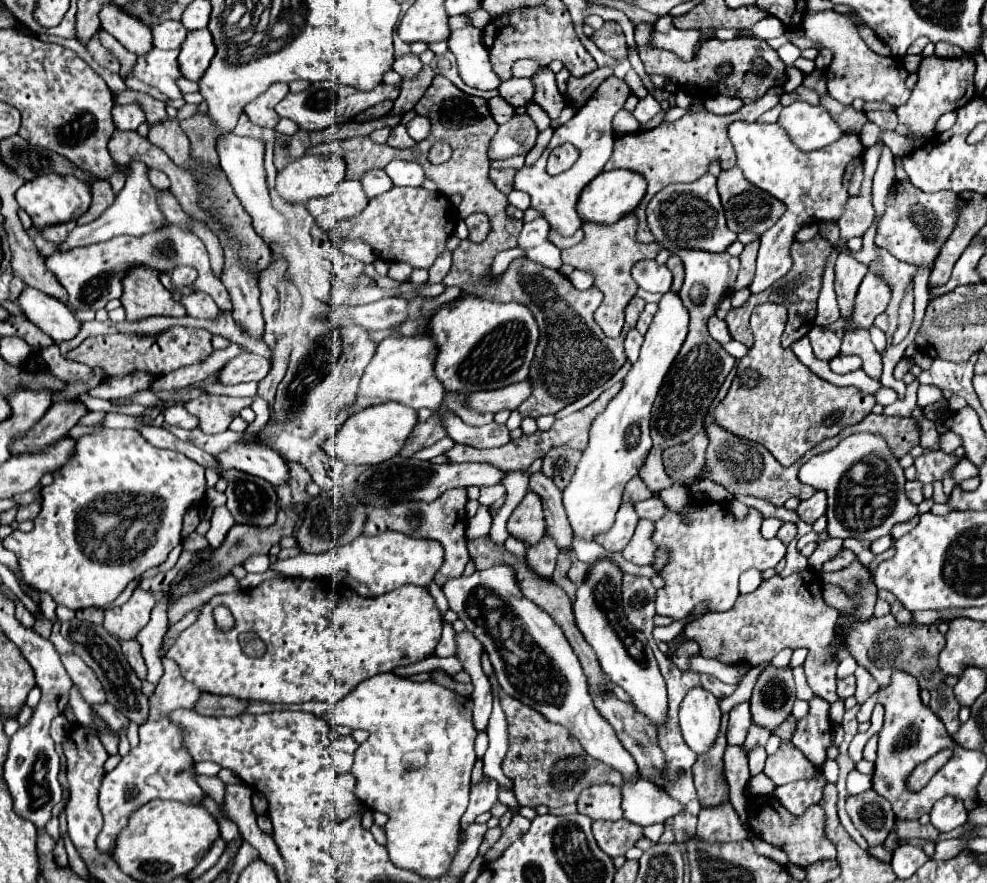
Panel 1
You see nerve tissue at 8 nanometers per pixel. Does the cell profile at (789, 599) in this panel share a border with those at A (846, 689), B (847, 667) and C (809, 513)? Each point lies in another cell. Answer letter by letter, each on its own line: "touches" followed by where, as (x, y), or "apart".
A: touches (836, 689)
B: touches (837, 667)
C: apart

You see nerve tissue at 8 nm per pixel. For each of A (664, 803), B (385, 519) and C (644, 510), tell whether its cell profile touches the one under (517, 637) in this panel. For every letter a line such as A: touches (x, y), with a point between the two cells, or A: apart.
A: touches (631, 781)
B: touches (451, 578)
C: apart

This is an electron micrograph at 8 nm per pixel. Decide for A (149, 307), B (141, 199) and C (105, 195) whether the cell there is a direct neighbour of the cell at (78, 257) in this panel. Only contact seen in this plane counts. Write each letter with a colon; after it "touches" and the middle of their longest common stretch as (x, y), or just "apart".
A: touches (132, 268)
B: touches (114, 236)
C: apart

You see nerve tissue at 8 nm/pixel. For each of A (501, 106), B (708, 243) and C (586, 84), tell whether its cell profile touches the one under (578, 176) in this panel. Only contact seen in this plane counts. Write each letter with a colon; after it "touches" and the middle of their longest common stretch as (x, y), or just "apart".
A: apart
B: apart
C: touches (594, 92)

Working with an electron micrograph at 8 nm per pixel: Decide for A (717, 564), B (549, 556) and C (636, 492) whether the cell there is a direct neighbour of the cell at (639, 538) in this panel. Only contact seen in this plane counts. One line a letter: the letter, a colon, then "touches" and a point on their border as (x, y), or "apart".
A: touches (652, 536)
B: apart
C: apart

